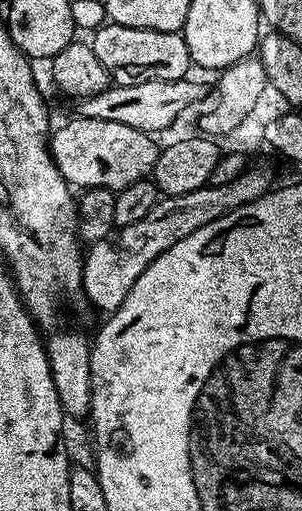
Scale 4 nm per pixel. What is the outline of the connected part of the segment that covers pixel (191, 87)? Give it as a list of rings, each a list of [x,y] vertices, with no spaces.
[[[191,79],[181,81],[149,81],[148,83],[132,83],[131,85],[111,84],[100,95],[83,97],[77,102],[77,116],[88,119],[108,119],[112,123],[124,123],[124,127],[136,127],[136,131],[144,131],[158,135],[174,120],[181,118],[190,106],[203,100],[204,94],[196,82]]]

